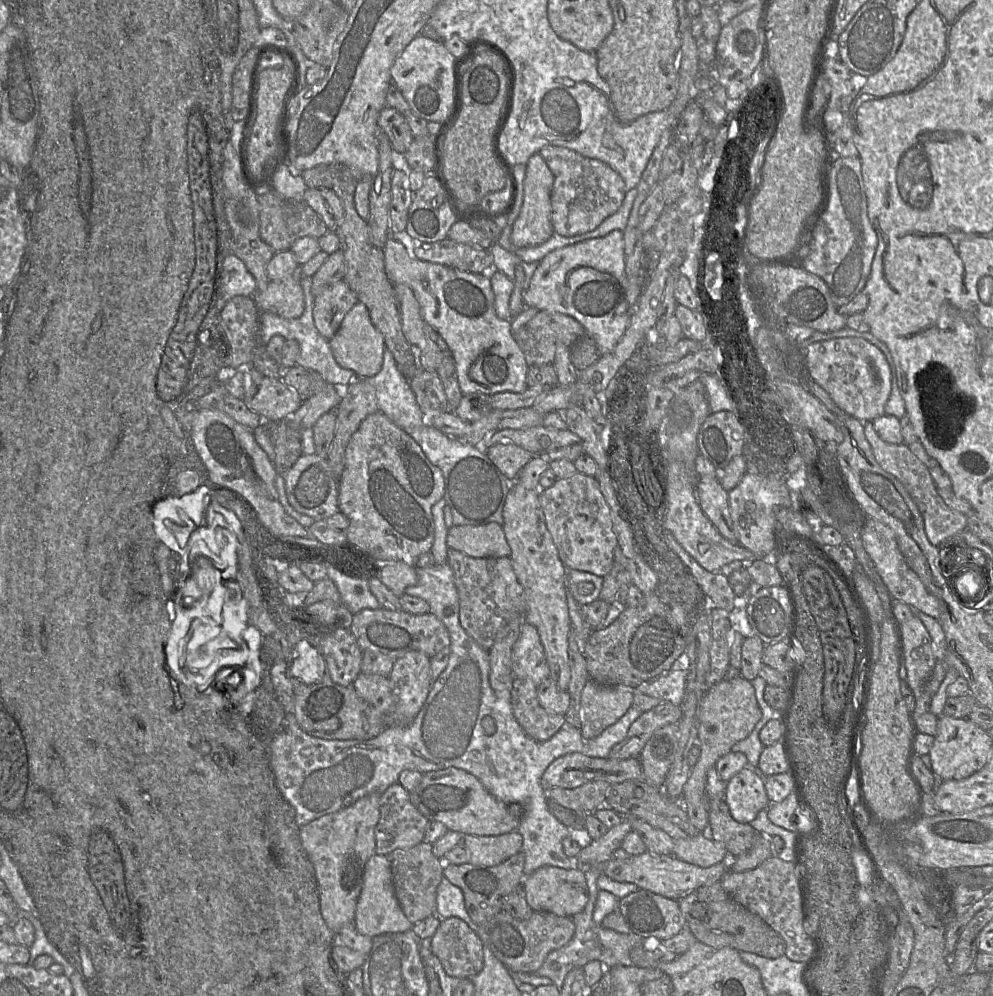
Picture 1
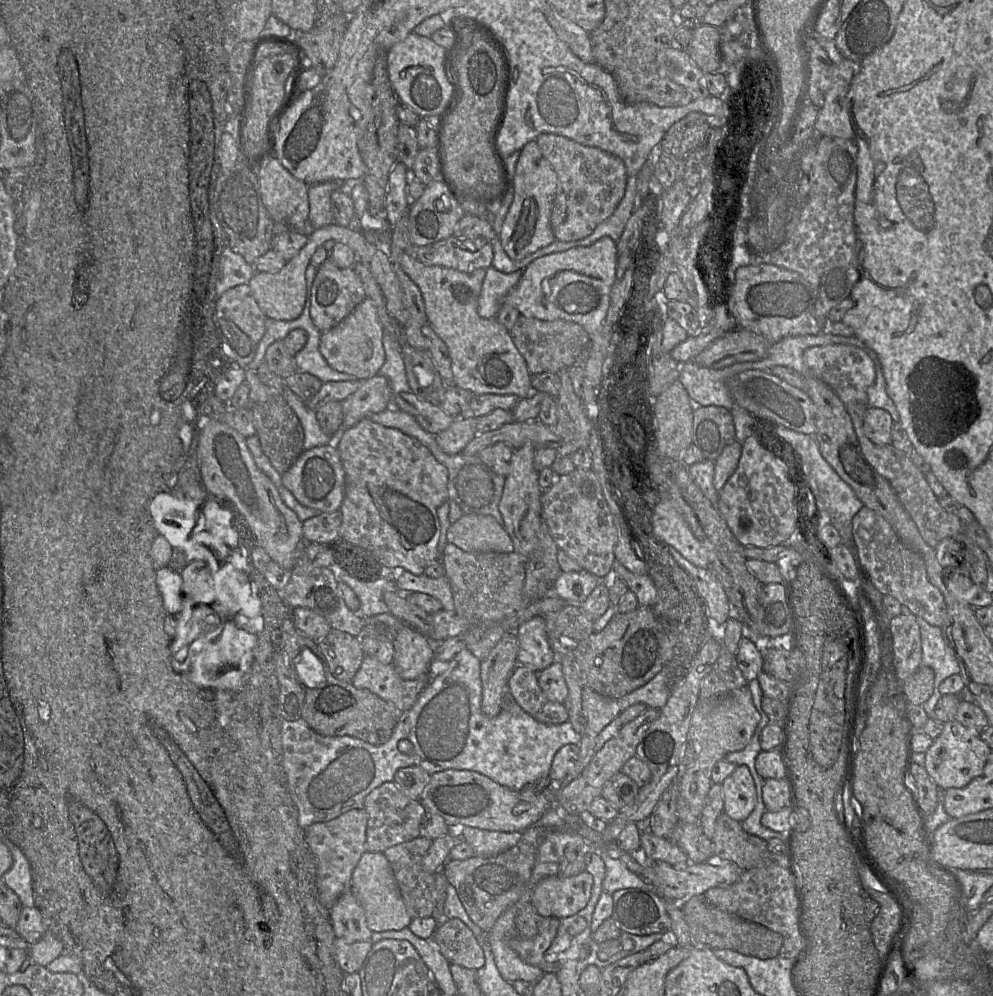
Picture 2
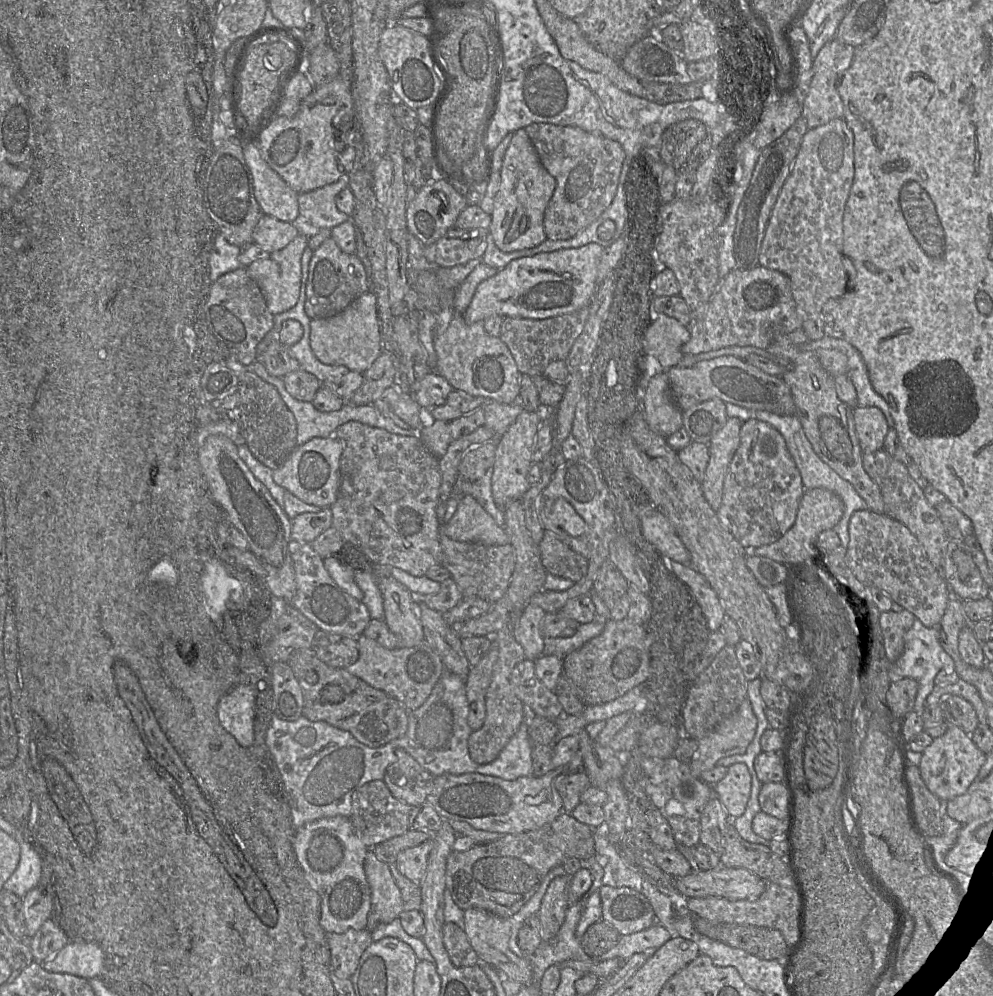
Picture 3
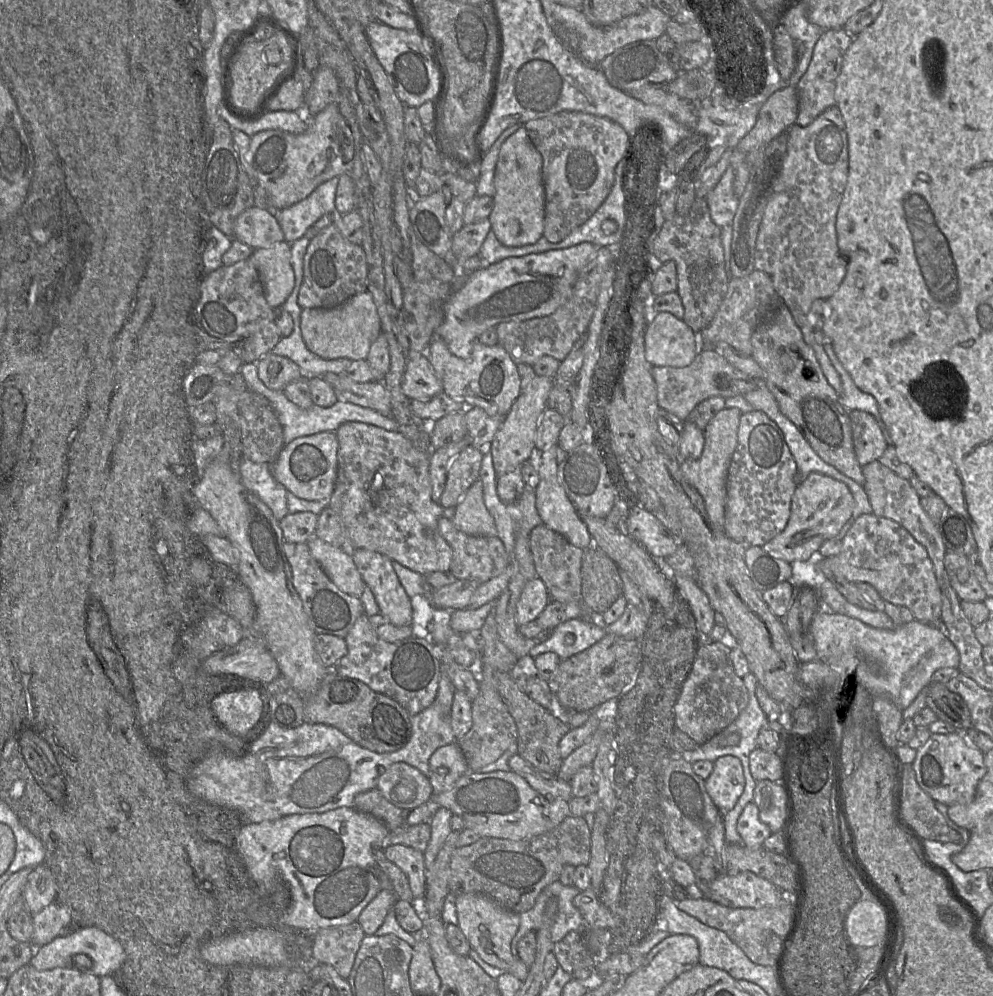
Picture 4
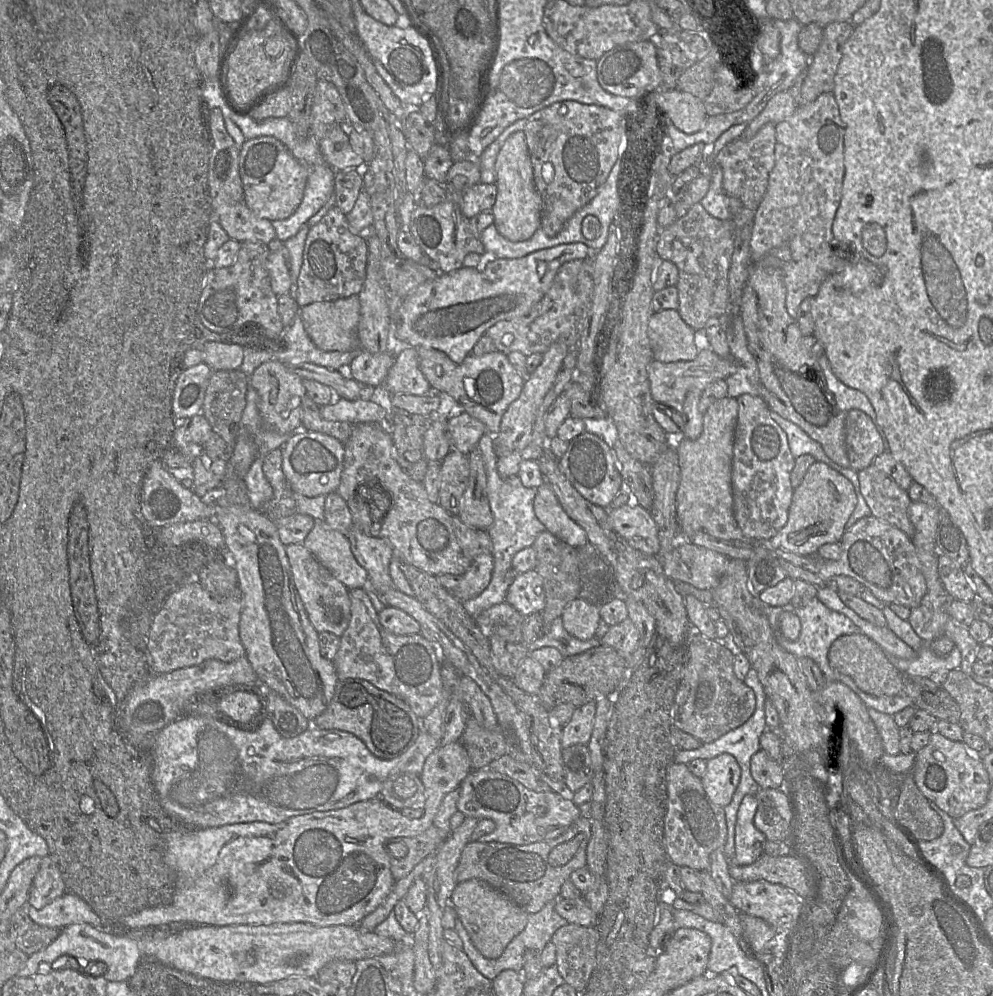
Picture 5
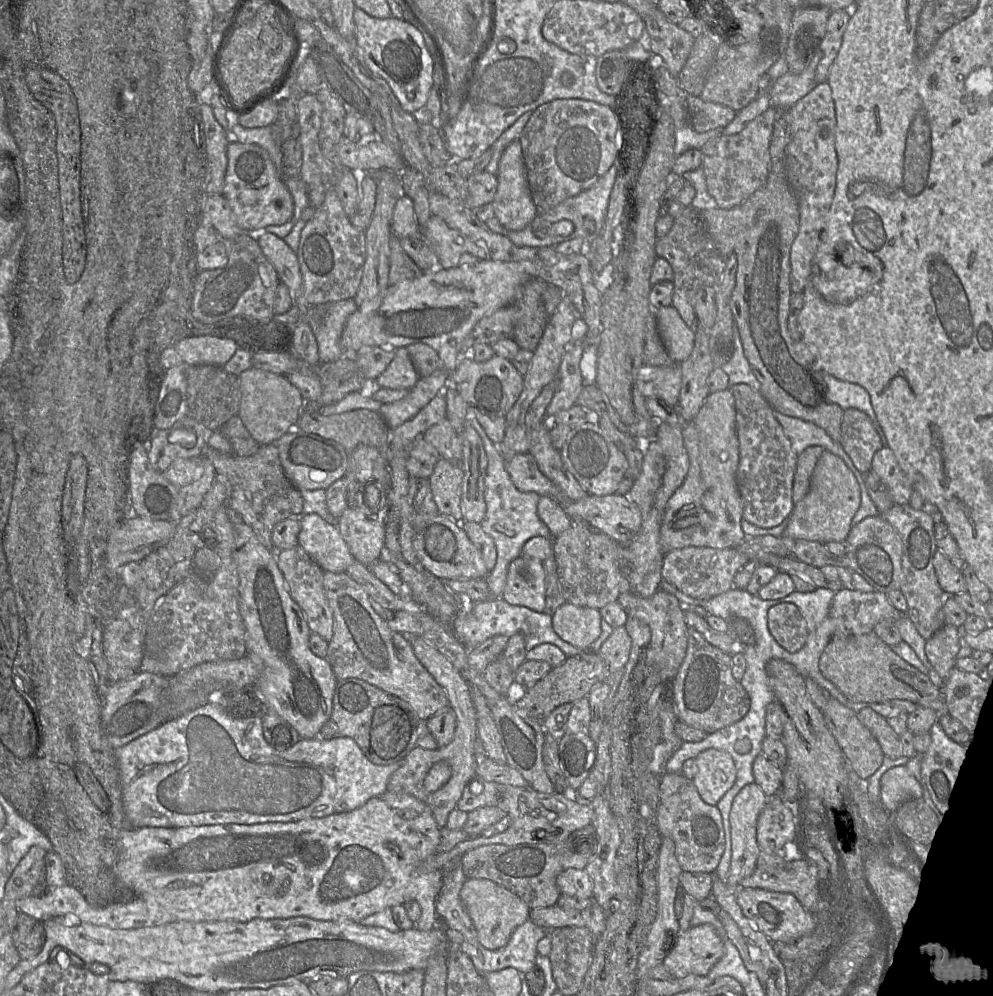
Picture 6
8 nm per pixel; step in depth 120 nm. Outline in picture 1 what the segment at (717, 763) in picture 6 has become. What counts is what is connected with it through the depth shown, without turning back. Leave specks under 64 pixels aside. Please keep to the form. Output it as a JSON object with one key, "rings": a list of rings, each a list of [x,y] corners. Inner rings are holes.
{"rings":[[[745,767],[726,782],[724,801],[736,822],[749,824],[760,811],[770,806],[764,778]]]}

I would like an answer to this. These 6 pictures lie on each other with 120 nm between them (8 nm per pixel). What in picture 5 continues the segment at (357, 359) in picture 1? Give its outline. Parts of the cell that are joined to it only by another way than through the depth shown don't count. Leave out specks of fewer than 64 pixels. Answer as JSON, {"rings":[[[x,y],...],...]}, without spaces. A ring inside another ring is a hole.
{"rings":[[[352,295],[333,301],[314,302],[300,308],[304,328],[313,343],[324,351],[350,351],[358,348],[357,329],[360,320],[360,300]]]}

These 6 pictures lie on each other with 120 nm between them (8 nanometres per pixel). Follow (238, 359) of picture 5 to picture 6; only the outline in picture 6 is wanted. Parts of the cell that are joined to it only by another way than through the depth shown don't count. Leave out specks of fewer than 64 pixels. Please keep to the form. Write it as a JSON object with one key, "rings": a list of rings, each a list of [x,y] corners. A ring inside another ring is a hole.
{"rings":[[[204,335],[180,340],[175,346],[184,363],[223,366],[238,349],[233,339]]]}

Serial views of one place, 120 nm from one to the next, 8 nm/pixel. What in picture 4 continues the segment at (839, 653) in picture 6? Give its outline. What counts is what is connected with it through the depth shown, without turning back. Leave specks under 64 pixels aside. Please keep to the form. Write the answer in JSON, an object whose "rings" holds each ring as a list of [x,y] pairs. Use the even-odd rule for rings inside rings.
{"rings":[[[931,683],[927,687],[927,707],[958,732],[972,728],[970,711],[964,700],[944,687],[944,683]]]}

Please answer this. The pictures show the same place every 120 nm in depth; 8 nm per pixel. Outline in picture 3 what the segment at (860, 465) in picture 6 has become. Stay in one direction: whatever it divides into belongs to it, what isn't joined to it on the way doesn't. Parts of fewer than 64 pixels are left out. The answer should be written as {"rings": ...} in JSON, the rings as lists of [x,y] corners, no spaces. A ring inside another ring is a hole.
{"rings":[[[856,407],[853,409],[853,418],[862,452],[882,450],[889,426],[881,410],[875,407]]]}

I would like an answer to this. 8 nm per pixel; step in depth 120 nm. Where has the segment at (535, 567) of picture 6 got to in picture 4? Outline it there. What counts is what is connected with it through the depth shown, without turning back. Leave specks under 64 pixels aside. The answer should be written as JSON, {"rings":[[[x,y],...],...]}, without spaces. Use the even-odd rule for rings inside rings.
{"rings":[[[538,576],[529,580],[525,584],[517,602],[517,625],[520,627],[535,621],[549,602],[550,597],[544,582]]]}

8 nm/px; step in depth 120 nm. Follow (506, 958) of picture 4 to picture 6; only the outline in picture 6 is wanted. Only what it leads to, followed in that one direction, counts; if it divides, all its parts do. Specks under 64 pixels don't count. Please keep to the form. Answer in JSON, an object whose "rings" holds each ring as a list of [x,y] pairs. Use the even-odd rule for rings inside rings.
{"rings":[[[467,879],[460,890],[460,899],[477,931],[480,944],[489,950],[506,946],[514,930],[529,919],[531,910],[517,895],[488,879]]]}

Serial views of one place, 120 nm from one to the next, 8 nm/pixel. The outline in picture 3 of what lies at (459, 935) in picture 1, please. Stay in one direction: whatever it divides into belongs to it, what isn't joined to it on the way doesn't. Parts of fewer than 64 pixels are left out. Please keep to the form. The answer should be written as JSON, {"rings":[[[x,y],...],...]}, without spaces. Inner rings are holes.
{"rings":[[[455,923],[444,924],[443,942],[449,958],[455,966],[469,967],[478,963],[479,957],[465,931]]]}

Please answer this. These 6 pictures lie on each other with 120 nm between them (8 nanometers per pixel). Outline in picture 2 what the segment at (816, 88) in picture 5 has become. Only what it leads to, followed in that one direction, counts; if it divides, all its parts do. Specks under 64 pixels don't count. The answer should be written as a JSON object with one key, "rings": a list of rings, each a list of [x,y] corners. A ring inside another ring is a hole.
{"rings":[[[845,58],[839,63],[834,64],[832,84],[828,91],[825,93],[824,104],[819,109],[814,129],[817,135],[823,137],[854,140],[854,130],[847,109],[847,94],[849,92],[852,79],[857,72],[858,65]]]}

